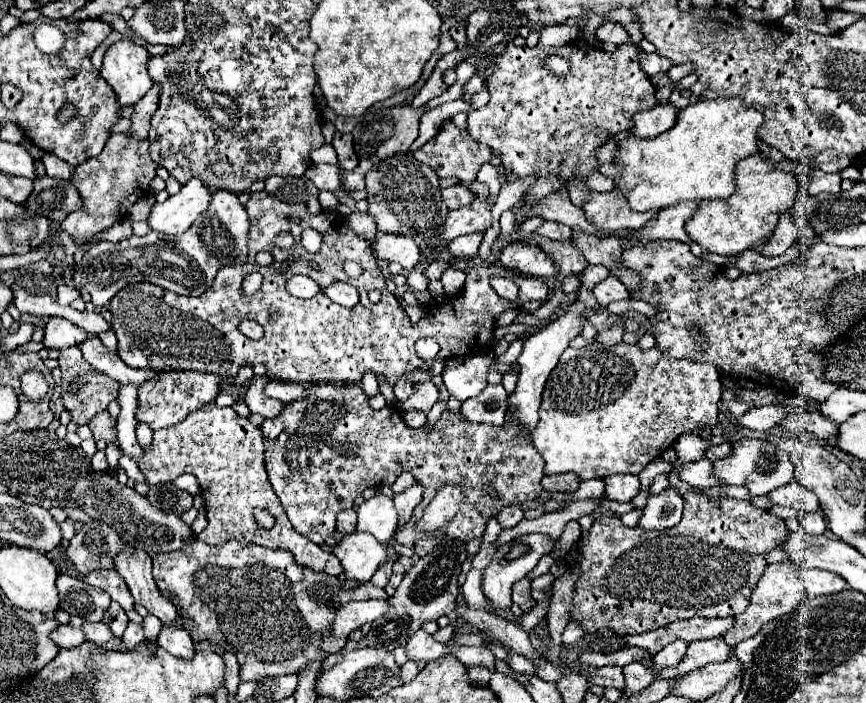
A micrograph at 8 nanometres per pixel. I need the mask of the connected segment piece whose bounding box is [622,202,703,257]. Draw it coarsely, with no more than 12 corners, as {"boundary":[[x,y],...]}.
{"boundary":[[682,202],[656,212],[642,228],[622,240],[632,248],[652,240],[678,240],[701,257],[688,238],[684,222],[698,202]]}

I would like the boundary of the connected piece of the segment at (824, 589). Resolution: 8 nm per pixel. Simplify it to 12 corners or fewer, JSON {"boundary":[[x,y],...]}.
{"boundary":[[804,570],[808,598],[836,594],[848,582],[828,570]]}

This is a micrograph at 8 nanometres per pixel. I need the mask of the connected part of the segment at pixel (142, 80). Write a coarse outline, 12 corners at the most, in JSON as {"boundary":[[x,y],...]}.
{"boundary":[[132,40],[106,50],[100,72],[122,108],[152,88],[150,54]]}

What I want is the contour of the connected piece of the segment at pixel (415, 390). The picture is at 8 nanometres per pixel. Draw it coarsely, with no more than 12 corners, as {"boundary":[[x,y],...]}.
{"boundary":[[418,382],[402,410],[430,410],[438,400],[434,382]]}

